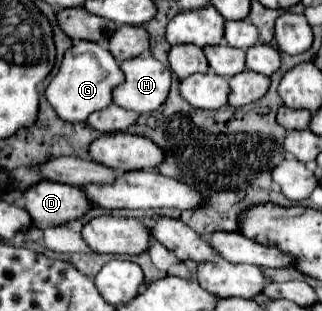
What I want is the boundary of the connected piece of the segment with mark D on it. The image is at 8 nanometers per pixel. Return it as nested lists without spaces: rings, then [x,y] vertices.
[[[42,181],[38,183],[38,187],[30,187],[24,201],[26,211],[30,213],[38,229],[58,227],[68,221],[80,219],[94,207],[82,187],[54,181]]]

